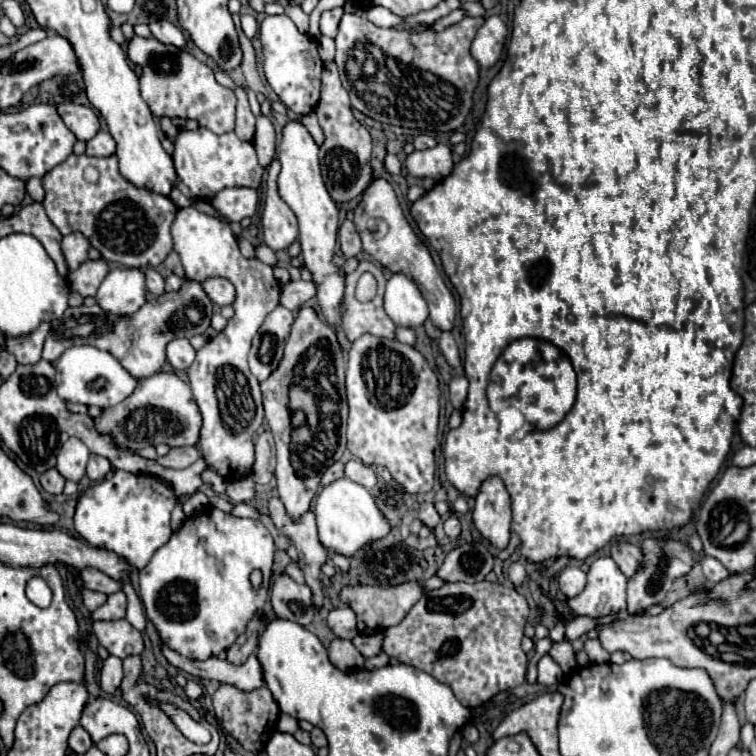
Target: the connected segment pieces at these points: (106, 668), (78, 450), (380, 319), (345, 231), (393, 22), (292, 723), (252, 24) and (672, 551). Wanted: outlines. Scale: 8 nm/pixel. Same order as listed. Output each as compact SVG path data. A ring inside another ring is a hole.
M109 655L103 663L103 669L101 669L101 689L109 695L113 695L119 685L121 685L121 679L123 679L123 667L121 667L121 659L119 657L113 657Z
M69 437L57 455L57 471L71 481L79 481L85 475L85 465L89 459L87 445L77 439Z
M361 261L359 267L353 273L345 275L345 297L343 297L343 329L349 341L355 341L357 337L361 337L363 333L373 333L377 337L389 337L395 339L395 323L389 319L389 315L383 309L383 291L385 291L385 277L383 277L383 269L371 261ZM365 273L373 273L379 289L377 295L367 301L361 303L355 299L355 283L357 279Z
M345 219L339 227L339 243L341 243L341 251L345 257L355 257L359 251L361 251L361 239L359 239L359 233L353 225L353 221Z
M381 5L371 7L367 17L369 17L369 21L375 23L377 27L401 27L401 25L405 25L403 17L391 13L387 7L381 7Z
M281 713L279 721L277 721L277 729L283 731L283 733L295 733L299 729L299 721L295 717L291 717L291 715Z
M241 15L241 27L243 27L245 35L249 39L253 39L255 33L257 33L257 29L259 29L259 23L257 23L257 19L253 15Z
M645 539L643 541L643 567L639 569L639 573L635 577L629 579L629 587L627 587L627 611L631 615L649 609L651 605L657 605L665 599L667 591L671 589L671 583L689 573L689 569L695 565L697 561L697 553L689 551L683 543L675 541L675 539Z

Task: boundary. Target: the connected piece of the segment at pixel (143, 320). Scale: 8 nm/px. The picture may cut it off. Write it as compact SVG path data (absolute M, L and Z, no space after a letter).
M185 279L179 291L163 293L161 297L147 301L133 317L113 317L103 313L97 305L69 307L63 317L51 321L51 331L43 345L43 359L53 363L65 349L73 345L85 345L85 331L93 331L87 337L89 345L109 351L131 377L151 377L153 373L161 371L161 365L165 363L165 345L173 337L203 335L209 327L211 315L213 303L203 291L203 285L193 279Z

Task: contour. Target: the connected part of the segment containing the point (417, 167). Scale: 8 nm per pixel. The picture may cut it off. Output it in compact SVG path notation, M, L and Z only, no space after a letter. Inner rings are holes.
M437 143L433 149L413 151L407 157L405 167L413 177L433 177L435 181L441 181L453 169L453 155L447 145Z

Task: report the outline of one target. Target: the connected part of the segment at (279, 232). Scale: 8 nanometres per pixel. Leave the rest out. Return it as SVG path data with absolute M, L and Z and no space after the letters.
M273 159L267 169L267 193L265 193L265 207L261 215L263 239L265 245L271 247L273 251L287 249L297 239L297 217L277 193L279 169L281 163Z

